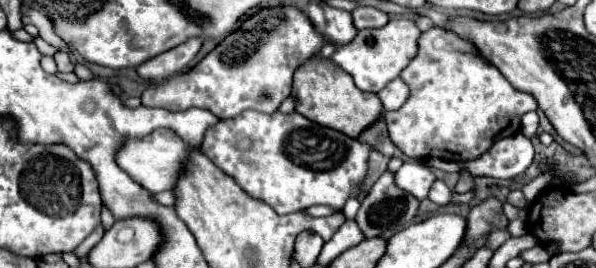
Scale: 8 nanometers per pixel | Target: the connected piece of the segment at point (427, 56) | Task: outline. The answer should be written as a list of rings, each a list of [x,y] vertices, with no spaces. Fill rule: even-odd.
[[[432,27],[430,31],[422,33],[418,43],[418,57],[402,71],[402,79],[410,85],[410,101],[402,105],[398,111],[386,113],[386,125],[390,139],[398,145],[398,149],[406,157],[440,157],[450,161],[470,161],[480,157],[494,141],[514,135],[520,131],[520,117],[528,111],[536,109],[536,101],[532,95],[518,91],[506,81],[498,69],[496,73],[490,73],[492,65],[484,59],[480,59],[478,49],[466,41],[460,39],[456,33],[444,29],[444,27]]]

